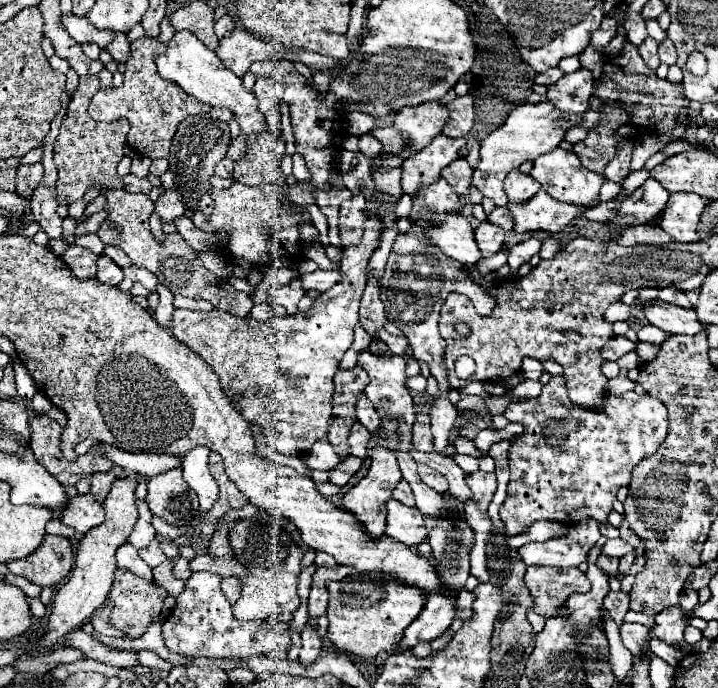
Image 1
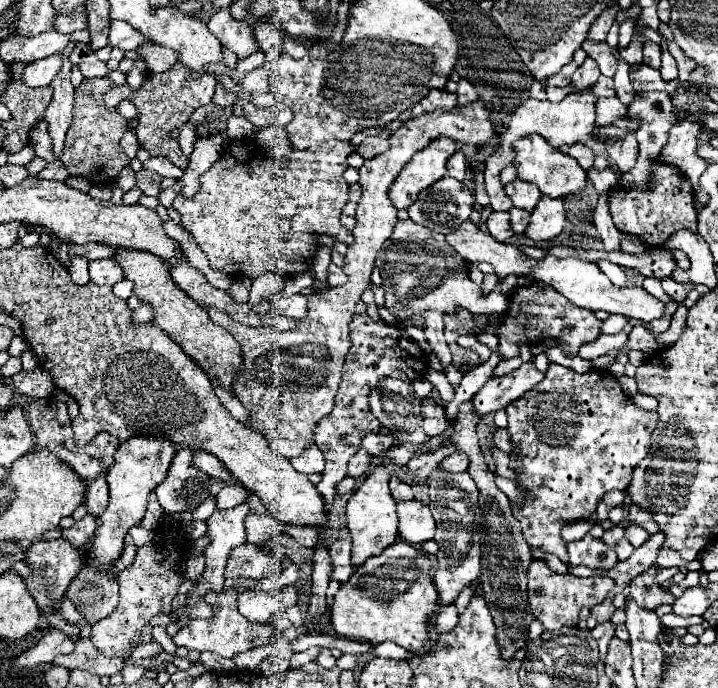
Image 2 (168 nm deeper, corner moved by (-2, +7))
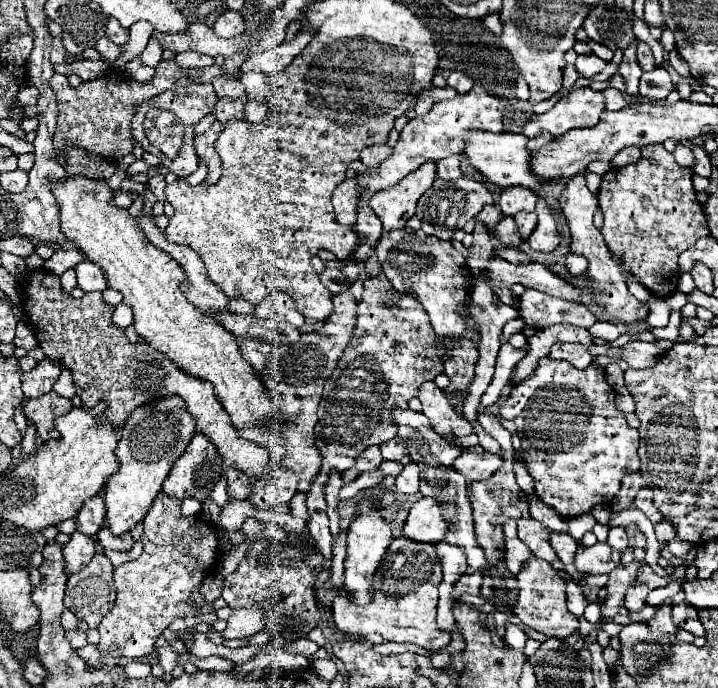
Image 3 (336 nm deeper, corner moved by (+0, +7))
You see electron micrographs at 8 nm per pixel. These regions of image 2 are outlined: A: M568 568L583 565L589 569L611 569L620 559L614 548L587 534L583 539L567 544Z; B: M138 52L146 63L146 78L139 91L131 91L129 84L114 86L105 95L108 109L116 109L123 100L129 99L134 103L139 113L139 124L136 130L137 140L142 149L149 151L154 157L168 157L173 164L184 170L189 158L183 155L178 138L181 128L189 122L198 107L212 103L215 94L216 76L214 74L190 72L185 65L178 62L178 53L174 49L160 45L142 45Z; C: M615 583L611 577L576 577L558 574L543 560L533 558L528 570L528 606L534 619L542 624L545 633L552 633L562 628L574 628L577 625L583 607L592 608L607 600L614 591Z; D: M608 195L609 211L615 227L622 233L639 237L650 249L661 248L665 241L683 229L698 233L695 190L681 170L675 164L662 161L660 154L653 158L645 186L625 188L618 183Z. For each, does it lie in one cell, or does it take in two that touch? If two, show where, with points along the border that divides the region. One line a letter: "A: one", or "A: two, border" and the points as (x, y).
A: one
B: two, border (177, 63), (160, 72), (150, 71), (147, 73)
C: one
D: one

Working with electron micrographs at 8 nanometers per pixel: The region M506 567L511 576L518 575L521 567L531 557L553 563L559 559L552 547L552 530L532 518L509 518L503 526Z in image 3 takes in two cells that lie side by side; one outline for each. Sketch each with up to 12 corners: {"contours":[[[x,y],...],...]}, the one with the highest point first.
{"contours":[[[517,520],[503,526],[506,567],[518,575],[534,556],[519,539]],[[517,520],[519,539],[534,557],[559,559],[550,541],[552,530],[541,521]]]}

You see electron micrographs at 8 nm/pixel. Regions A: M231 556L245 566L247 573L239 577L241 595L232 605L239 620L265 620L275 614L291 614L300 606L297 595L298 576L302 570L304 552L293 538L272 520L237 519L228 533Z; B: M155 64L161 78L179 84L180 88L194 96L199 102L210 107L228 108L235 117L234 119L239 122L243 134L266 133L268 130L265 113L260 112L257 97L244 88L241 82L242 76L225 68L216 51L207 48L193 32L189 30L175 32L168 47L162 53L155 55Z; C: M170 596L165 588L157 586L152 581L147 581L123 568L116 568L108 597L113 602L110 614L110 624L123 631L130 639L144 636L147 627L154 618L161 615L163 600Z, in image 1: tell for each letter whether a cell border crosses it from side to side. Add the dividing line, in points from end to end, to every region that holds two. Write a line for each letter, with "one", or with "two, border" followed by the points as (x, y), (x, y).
A: one
B: one
C: one

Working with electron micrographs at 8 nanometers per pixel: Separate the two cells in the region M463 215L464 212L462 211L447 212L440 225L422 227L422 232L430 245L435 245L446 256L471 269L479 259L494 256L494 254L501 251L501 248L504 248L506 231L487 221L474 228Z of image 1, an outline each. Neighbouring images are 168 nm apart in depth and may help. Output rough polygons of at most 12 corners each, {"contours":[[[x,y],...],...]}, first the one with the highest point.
{"contours":[[[462,211],[422,227],[430,245],[471,269],[482,256]],[[487,221],[474,228],[482,258],[504,248],[505,233]]]}

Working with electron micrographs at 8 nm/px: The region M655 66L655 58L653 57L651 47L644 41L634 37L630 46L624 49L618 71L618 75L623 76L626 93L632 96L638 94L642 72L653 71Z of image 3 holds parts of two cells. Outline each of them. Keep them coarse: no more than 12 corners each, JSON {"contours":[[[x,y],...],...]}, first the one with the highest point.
{"contours":[[[632,39],[624,49],[618,75],[626,93],[635,96],[642,75],[636,50],[640,40]],[[644,41],[637,46],[636,57],[642,72],[655,69],[652,49]]]}

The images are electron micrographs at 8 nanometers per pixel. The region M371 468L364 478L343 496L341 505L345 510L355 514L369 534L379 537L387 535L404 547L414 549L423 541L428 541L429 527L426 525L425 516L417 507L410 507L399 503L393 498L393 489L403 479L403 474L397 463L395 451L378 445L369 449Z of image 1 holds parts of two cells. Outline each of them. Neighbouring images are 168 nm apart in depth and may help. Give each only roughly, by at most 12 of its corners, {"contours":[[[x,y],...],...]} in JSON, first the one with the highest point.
{"contours":[[[369,449],[371,468],[343,496],[369,534],[385,535],[387,502],[403,479],[395,451]],[[388,500],[385,535],[414,549],[428,541],[417,507]]]}

